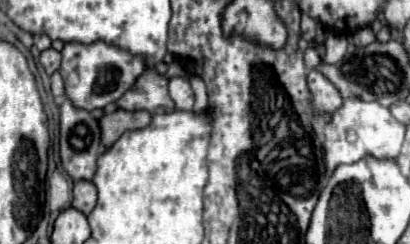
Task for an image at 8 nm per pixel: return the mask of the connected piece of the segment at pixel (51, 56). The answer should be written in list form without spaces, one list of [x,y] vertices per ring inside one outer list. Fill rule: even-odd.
[[[46,49],[46,51],[42,51],[42,55],[40,55],[40,63],[42,63],[44,71],[46,71],[48,75],[52,75],[52,73],[58,71],[58,67],[60,67],[60,53],[54,51],[54,49]]]

